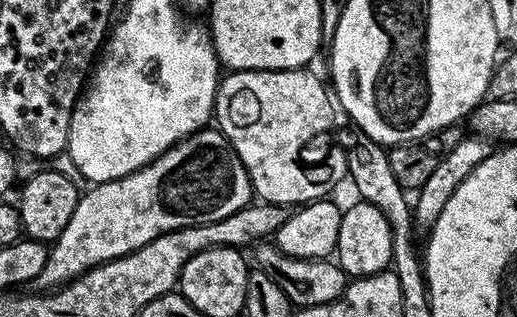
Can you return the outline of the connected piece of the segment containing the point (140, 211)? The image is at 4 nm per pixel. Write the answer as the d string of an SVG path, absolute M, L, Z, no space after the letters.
M207 126L198 129L183 140L178 140L168 150L160 153L152 163L145 164L140 170L128 174L119 180L109 180L96 184L79 195L76 210L72 210L72 219L68 226L53 241L46 253L46 265L36 274L32 284L38 290L53 290L69 284L78 276L83 276L89 268L98 264L106 264L117 256L127 256L140 246L152 242L158 236L177 228L187 228L208 222L220 222L220 218L228 218L228 214L236 214L236 210L245 208L252 200L250 175L244 170L244 162L236 154L236 150L228 142L224 133L217 127Z

